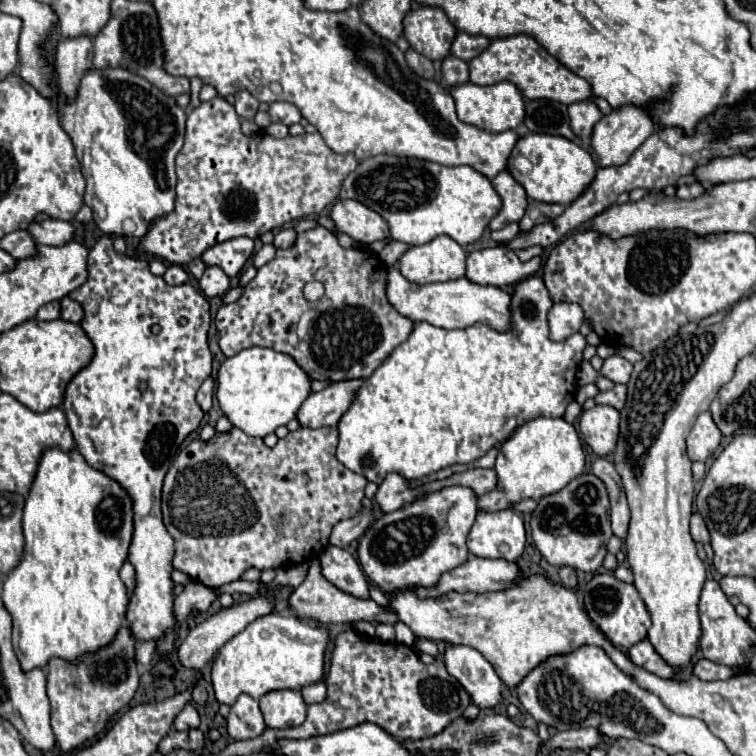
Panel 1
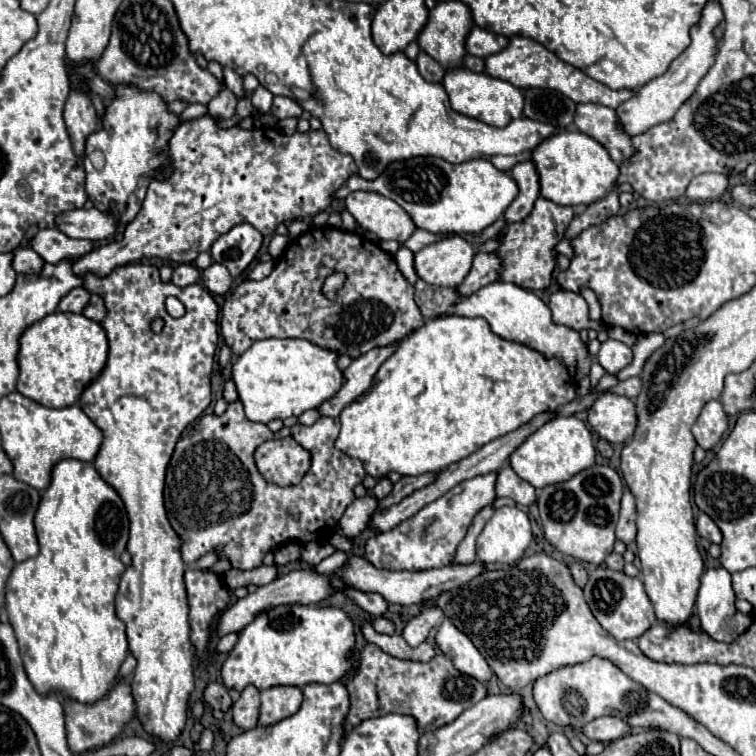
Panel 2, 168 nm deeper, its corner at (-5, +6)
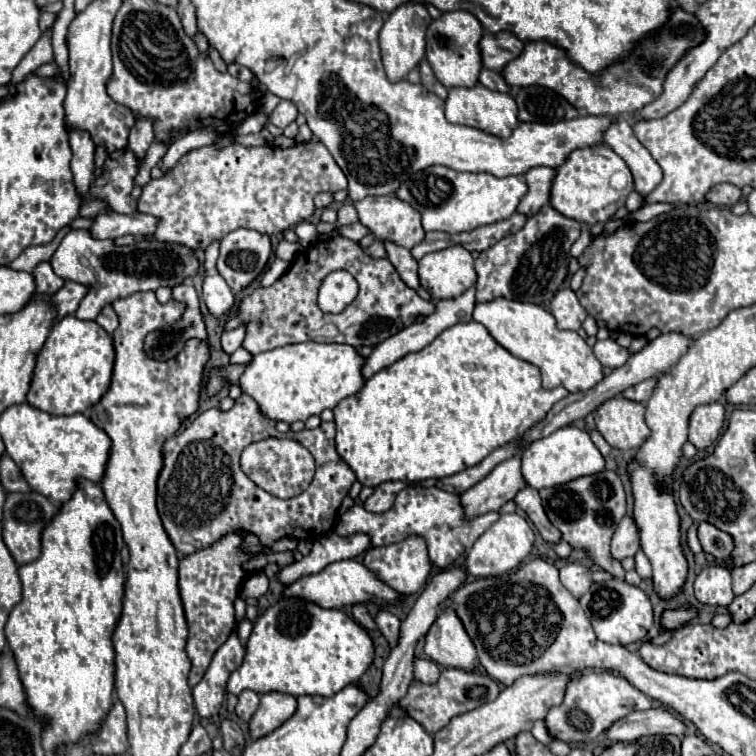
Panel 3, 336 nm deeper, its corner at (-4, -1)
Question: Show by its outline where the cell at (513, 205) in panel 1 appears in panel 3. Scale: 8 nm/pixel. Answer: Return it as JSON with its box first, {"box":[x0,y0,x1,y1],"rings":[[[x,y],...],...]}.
{"box":[517,166,555,218],"rings":[[[537,166],[531,168],[525,174],[525,182],[527,182],[527,194],[523,196],[523,200],[519,202],[517,212],[531,218],[533,214],[537,214],[541,210],[543,204],[549,202],[549,190],[551,190],[551,180],[555,176],[553,168],[545,168],[545,166]]]}

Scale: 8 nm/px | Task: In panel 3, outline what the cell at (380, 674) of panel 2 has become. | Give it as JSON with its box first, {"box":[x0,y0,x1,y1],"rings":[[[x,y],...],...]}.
{"box":[399,668,499,734],"rings":[[[445,668],[435,684],[423,684],[419,680],[413,680],[409,686],[409,692],[399,700],[399,708],[407,716],[417,720],[427,732],[435,734],[441,728],[445,728],[453,716],[475,710],[487,702],[493,702],[497,694],[499,694],[499,686],[493,678],[479,676],[477,672]]]}

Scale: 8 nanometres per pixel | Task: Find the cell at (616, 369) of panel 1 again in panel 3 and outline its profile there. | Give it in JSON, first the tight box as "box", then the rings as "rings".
{"box":[593,338,629,368],"rings":[[[607,338],[607,340],[597,340],[597,344],[593,346],[593,352],[597,356],[597,360],[605,366],[605,368],[621,368],[627,358],[629,358],[629,352],[627,348],[621,348],[613,338]]]}

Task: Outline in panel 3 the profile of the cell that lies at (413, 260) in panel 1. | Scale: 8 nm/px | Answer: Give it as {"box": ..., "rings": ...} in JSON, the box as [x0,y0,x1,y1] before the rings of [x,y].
{"box":[419,246,477,300],"rings":[[[463,246],[425,254],[419,260],[419,280],[433,300],[457,298],[477,280],[473,256]]]}

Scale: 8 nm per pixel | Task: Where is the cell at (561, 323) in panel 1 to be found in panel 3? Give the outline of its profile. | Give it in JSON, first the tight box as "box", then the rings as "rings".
{"box":[551,288,587,330],"rings":[[[563,288],[553,296],[551,314],[555,316],[557,328],[561,330],[579,330],[587,318],[585,308],[579,304],[571,288]]]}

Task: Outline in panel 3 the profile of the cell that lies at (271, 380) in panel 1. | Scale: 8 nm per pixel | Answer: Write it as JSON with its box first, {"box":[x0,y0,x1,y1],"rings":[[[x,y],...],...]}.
{"box":[239,342,363,424],"rings":[[[317,342],[287,344],[253,356],[239,378],[239,386],[243,394],[249,394],[257,402],[265,418],[275,422],[283,420],[287,424],[295,420],[305,422],[313,414],[319,416],[325,408],[333,410],[343,398],[361,390],[363,362],[353,346]]]}

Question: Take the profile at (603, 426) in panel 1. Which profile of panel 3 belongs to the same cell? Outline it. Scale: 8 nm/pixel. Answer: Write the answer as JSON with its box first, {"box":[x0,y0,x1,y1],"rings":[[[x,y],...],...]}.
{"box":[595,396,649,448],"rings":[[[617,396],[595,410],[595,428],[613,448],[639,448],[649,436],[643,414],[643,404]]]}

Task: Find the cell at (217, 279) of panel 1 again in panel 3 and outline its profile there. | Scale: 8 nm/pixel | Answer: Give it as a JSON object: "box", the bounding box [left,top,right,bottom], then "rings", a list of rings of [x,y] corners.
{"box":[203,274,235,316],"rings":[[[213,274],[205,276],[203,280],[203,300],[213,316],[223,316],[225,312],[231,310],[235,298],[227,282],[219,274]]]}

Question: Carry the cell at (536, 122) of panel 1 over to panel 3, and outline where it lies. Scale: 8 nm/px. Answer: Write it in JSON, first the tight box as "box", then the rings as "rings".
{"box":[515,86,579,124],"rings":[[[541,86],[519,88],[515,102],[519,106],[521,122],[553,124],[553,122],[571,120],[579,116],[575,106],[571,106],[563,96],[555,94],[549,88],[541,88]]]}

